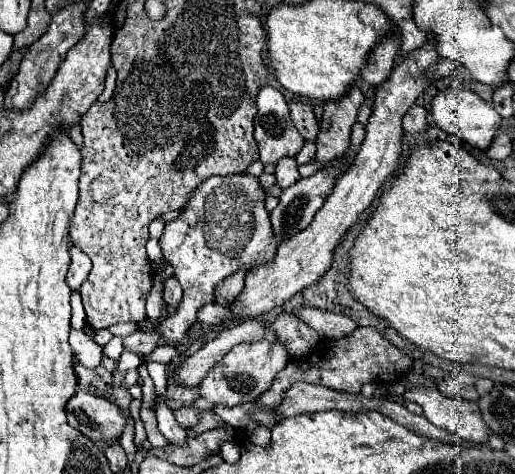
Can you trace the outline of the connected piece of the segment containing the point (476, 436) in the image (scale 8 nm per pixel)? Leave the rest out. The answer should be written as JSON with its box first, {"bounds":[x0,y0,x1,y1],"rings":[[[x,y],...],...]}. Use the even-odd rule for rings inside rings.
{"bounds":[403,387,489,443],"rings":[[[417,387],[403,393],[405,401],[415,401],[423,407],[423,415],[437,427],[447,429],[459,435],[465,441],[487,443],[489,427],[481,419],[481,411],[477,403],[455,401],[441,395],[437,389]]]}

